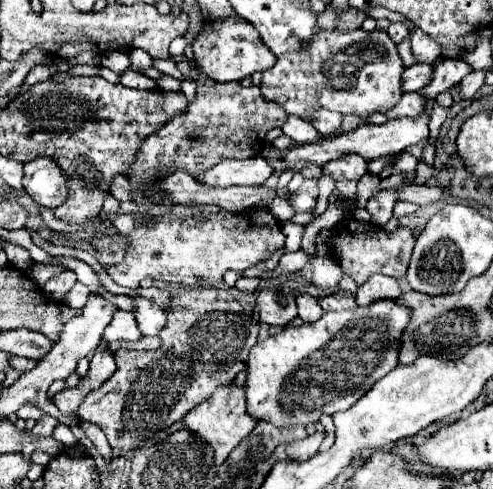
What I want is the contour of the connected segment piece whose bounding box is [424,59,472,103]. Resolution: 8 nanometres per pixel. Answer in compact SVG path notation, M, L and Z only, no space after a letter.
M444 59L444 61L436 63L434 65L434 79L430 81L428 87L424 87L426 103L432 101L436 95L448 91L450 87L458 85L470 71L472 71L472 67L464 59Z

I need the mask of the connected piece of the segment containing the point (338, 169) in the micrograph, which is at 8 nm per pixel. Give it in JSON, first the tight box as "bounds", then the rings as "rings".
{"bounds":[324,155,366,197],"rings":[[[344,155],[336,161],[330,161],[324,165],[324,173],[328,173],[336,181],[336,191],[342,193],[344,197],[354,197],[356,195],[356,185],[366,169],[366,161],[356,155]]]}

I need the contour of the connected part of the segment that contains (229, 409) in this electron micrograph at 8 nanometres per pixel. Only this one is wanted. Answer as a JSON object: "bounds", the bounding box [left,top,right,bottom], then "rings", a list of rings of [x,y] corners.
{"bounds":[184,385,256,465],"rings":[[[224,385],[220,387],[210,401],[204,401],[196,405],[184,419],[184,429],[192,431],[202,443],[210,445],[214,449],[214,463],[222,465],[230,451],[256,427],[256,421],[246,413],[246,397],[244,397],[244,387],[232,387]]]}

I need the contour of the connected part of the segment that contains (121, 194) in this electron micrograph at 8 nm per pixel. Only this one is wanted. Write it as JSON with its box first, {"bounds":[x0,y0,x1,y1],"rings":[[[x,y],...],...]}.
{"bounds":[110,177,134,201],"rings":[[[114,177],[112,183],[110,183],[110,193],[118,199],[118,201],[132,201],[134,193],[132,193],[132,185],[128,181],[128,177]]]}

